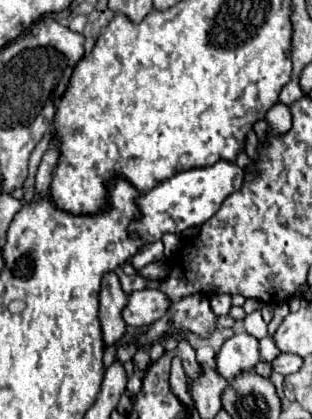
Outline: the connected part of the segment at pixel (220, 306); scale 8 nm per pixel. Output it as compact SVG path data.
M215 294L211 298L211 310L217 316L227 316L231 310L231 296L229 294Z

